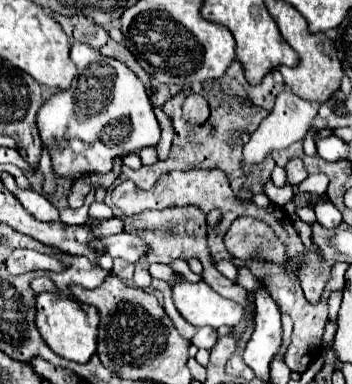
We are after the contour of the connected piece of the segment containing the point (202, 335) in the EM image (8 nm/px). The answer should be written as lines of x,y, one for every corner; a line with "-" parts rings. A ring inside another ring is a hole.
204,326
204,328
198,328
198,332
196,332
192,344
198,346
198,348
206,348
206,350
210,350
210,348
216,344
216,340
218,340
216,330
210,328
210,326

